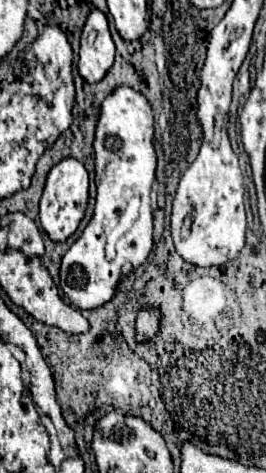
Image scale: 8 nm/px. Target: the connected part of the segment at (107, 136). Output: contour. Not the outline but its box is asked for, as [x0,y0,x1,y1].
[60,86,156,308]

